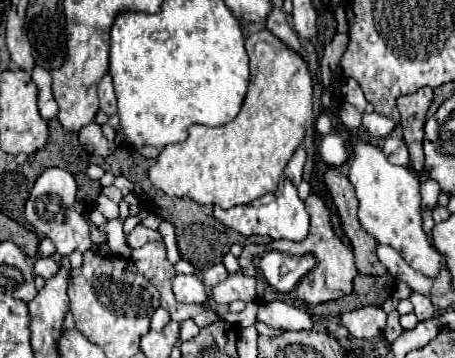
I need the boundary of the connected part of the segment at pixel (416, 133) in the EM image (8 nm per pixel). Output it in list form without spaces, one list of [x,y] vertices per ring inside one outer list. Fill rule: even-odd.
[[[422,87],[416,93],[406,97],[398,97],[398,111],[402,115],[402,131],[404,141],[410,149],[410,163],[416,171],[424,169],[424,153],[422,153],[422,137],[424,137],[424,113],[432,103],[432,87]]]

